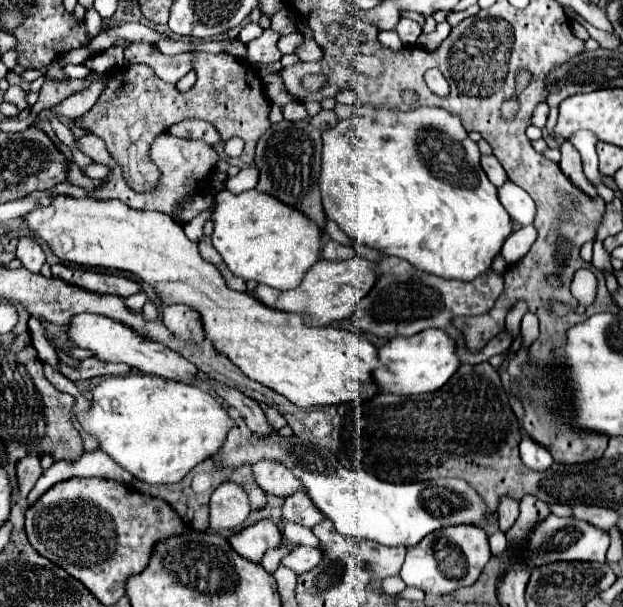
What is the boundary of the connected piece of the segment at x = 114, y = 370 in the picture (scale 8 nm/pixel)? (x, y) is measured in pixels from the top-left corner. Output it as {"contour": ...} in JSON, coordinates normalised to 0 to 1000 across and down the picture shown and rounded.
{"contour":[[[141,588],[125,595],[122,605],[112,605],[103,595],[96,595],[96,614],[116,628],[132,628],[132,624],[148,624],[161,618],[202,618],[209,614],[209,605],[199,598],[167,598],[167,595],[157,595],[154,588]]]}

